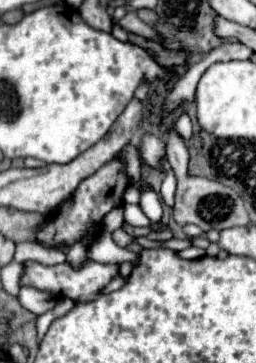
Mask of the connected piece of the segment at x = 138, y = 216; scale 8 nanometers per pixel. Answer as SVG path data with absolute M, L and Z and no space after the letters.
M126 204L124 206L124 222L130 224L130 226L148 226L146 214L134 204Z

